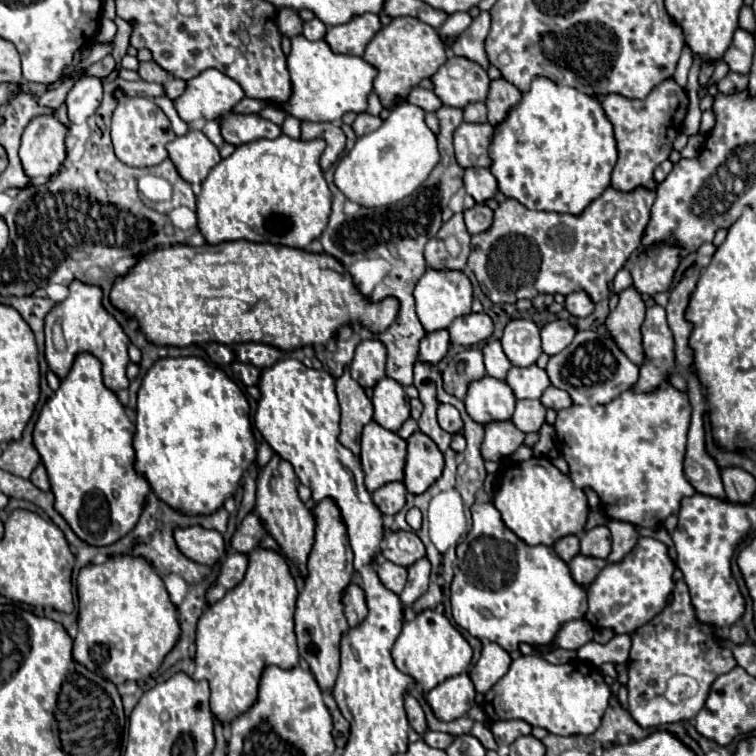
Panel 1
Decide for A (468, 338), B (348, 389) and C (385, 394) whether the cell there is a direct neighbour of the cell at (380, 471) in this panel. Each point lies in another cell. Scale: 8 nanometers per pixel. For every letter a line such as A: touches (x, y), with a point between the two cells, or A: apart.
A: apart
B: touches (360, 436)
C: touches (384, 427)

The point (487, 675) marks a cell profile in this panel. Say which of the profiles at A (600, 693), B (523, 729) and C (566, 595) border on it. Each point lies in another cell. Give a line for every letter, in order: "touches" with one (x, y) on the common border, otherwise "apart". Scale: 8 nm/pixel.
A: touches (500, 678)
B: apart
C: touches (498, 645)

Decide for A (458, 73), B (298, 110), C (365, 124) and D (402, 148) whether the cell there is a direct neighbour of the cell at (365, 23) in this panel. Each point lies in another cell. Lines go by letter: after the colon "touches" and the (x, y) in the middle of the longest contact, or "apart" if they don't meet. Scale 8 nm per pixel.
A: apart
B: touches (340, 53)
C: apart
D: apart

